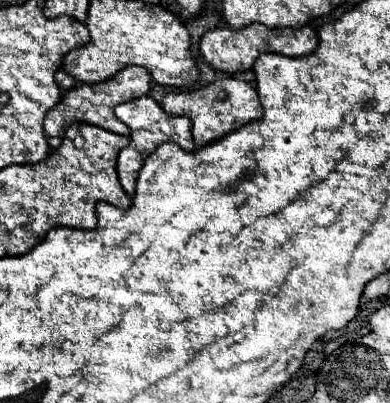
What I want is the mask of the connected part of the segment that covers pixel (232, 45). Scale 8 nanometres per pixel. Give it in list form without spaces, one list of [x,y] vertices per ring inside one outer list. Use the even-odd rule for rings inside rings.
[[[252,23],[242,29],[218,27],[218,29],[208,31],[200,41],[200,53],[206,59],[206,63],[210,63],[214,69],[224,71],[228,75],[252,69],[252,65],[260,53],[280,53],[280,55],[288,55],[288,57],[298,57],[298,55],[310,55],[316,47],[318,47],[318,33],[314,29],[310,29],[308,25],[298,27],[298,29],[284,29],[284,27],[270,29],[270,27],[258,25],[258,23]]]

